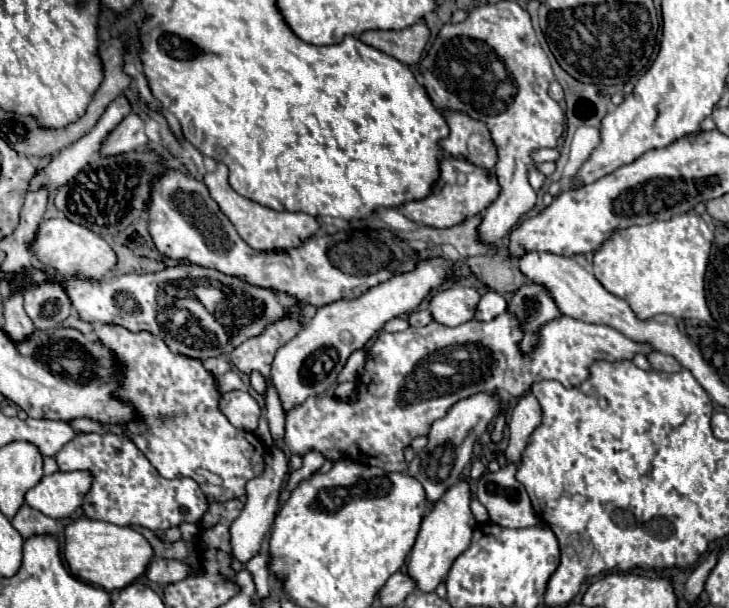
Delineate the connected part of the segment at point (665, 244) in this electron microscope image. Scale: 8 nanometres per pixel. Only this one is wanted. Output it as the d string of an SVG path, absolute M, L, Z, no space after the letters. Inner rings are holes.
M697 213L677 215L669 221L653 221L649 225L635 225L629 229L615 231L599 251L593 255L593 275L613 293L615 297L625 297L629 307L637 317L655 317L655 315L671 315L681 319L701 319L709 321L709 309L705 301L705 269L709 261L709 251L713 243L713 231Z

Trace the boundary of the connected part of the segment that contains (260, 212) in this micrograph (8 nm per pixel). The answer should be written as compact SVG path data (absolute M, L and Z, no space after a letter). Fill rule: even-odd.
M219 163L215 173L207 173L203 183L209 187L211 197L219 203L221 211L231 219L231 223L235 225L237 233L243 237L243 241L253 247L255 251L285 251L285 249L293 249L297 245L303 245L309 237L313 237L319 231L319 223L315 217L307 215L307 213L289 213L289 211L273 211L269 207L263 207L251 199L241 197L227 181L229 177L229 169Z

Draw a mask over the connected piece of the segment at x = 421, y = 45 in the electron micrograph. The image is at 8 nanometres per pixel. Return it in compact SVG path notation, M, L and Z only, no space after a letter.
M417 23L403 31L365 31L359 39L405 65L417 65L429 41L429 29L425 23Z

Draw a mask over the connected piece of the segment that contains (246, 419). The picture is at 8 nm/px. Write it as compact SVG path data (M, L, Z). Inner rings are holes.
M237 389L237 391L223 393L219 409L231 421L231 425L245 429L245 431L257 429L257 423L259 423L259 417L261 417L261 407L249 395L249 391Z

